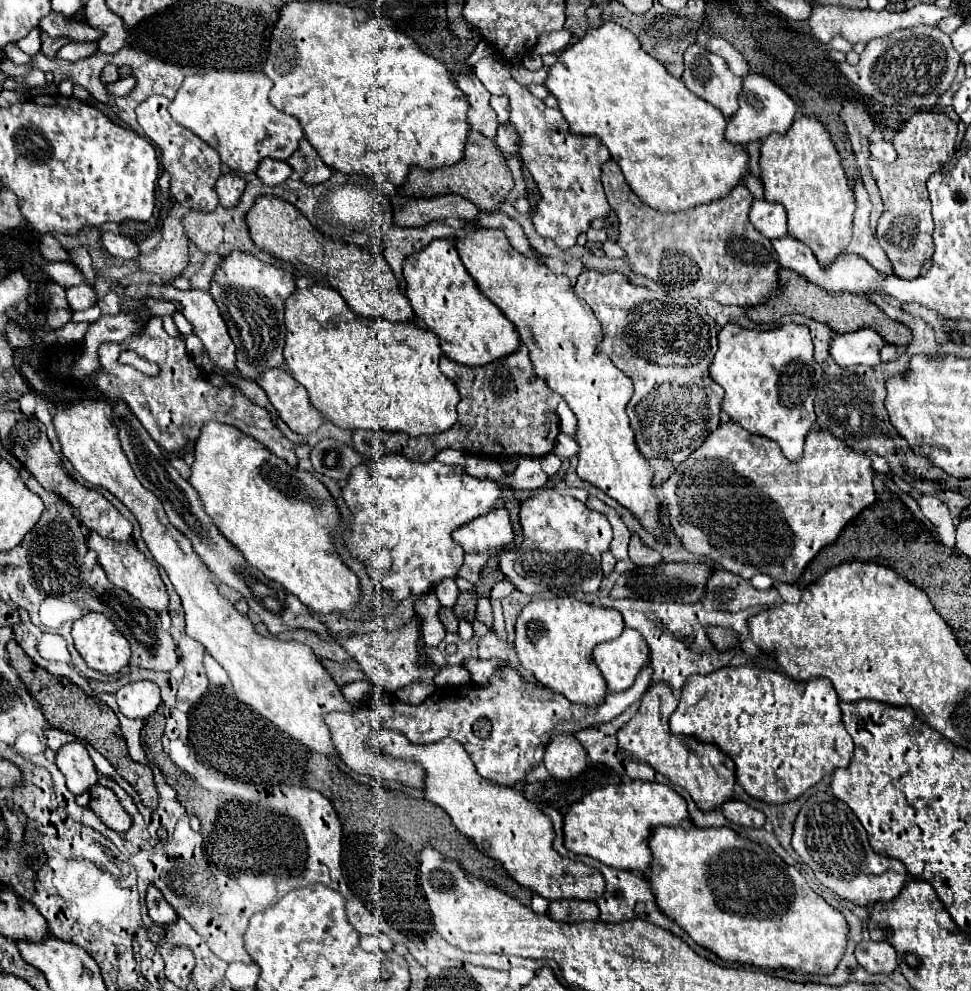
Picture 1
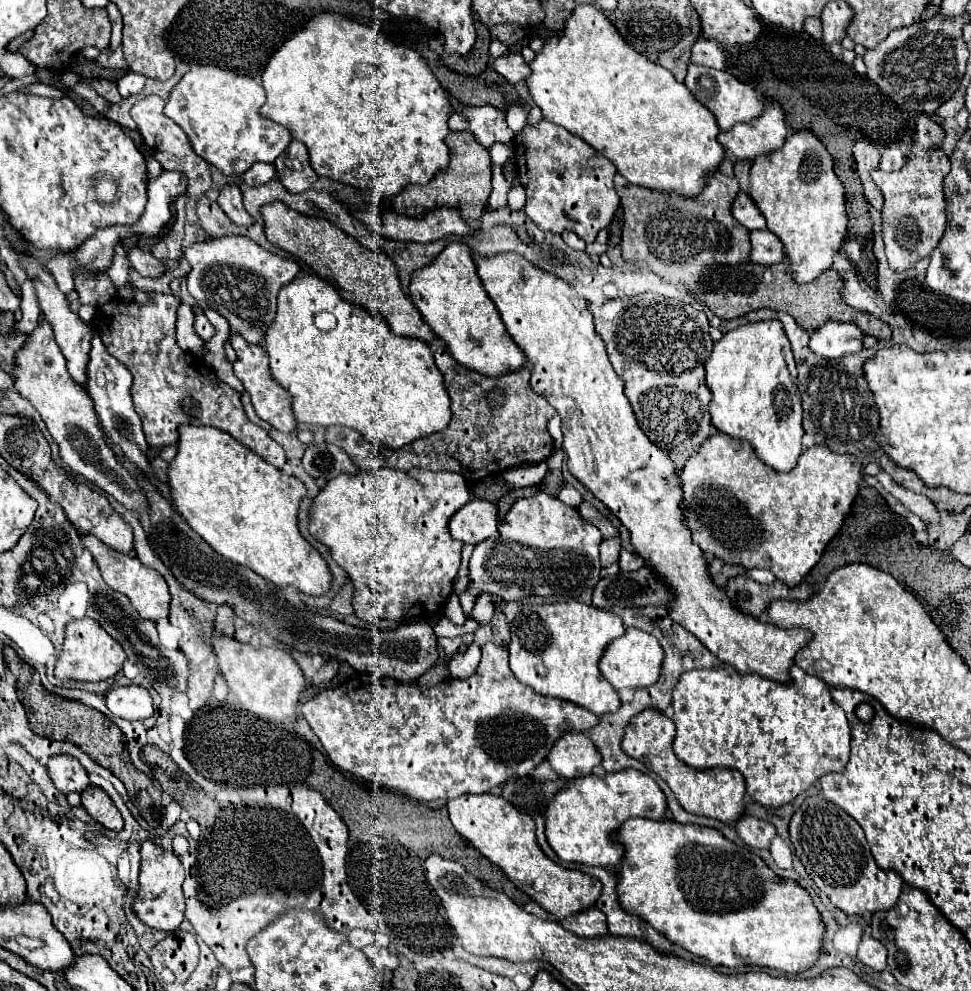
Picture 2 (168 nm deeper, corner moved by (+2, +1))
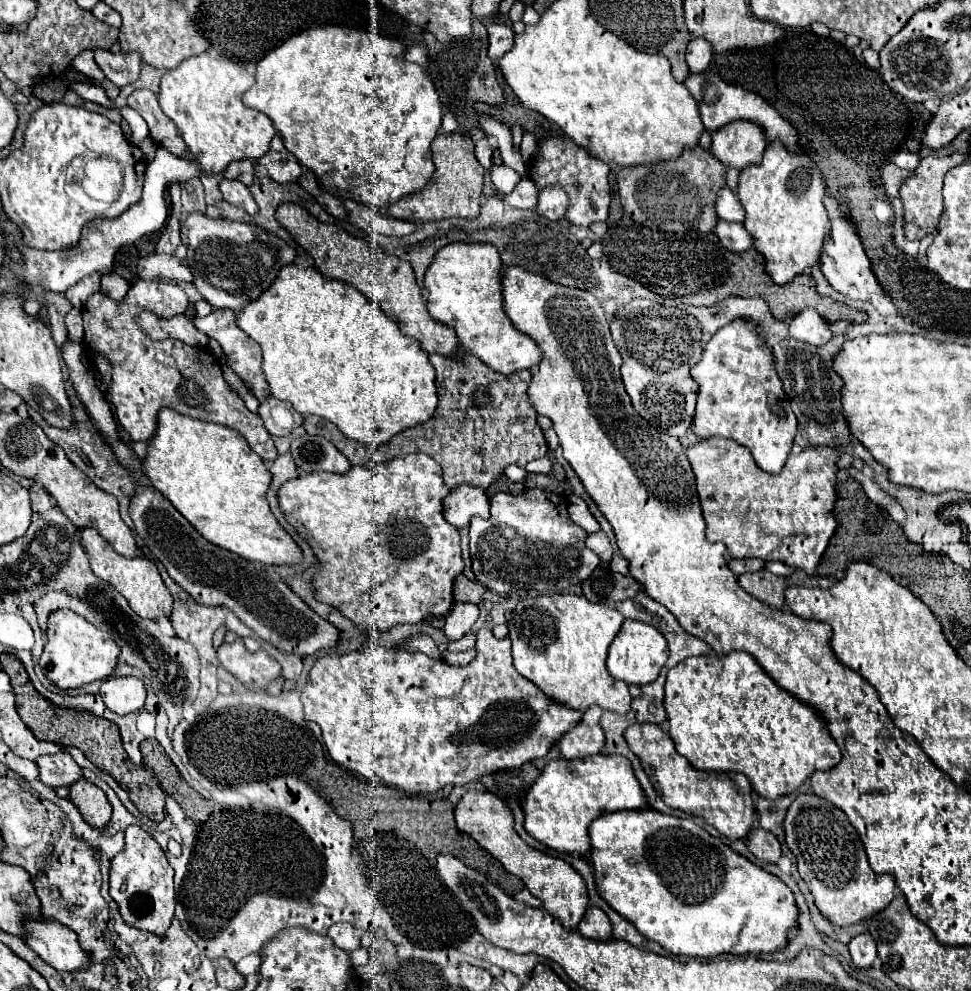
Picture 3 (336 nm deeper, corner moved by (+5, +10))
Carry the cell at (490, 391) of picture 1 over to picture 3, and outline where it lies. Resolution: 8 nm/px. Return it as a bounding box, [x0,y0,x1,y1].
[305,354,549,490]

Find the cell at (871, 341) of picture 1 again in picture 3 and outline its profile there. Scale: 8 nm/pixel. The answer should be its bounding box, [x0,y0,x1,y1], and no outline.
[789,310,831,346]

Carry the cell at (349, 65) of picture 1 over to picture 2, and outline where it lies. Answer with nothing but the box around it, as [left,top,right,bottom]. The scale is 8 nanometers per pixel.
[262,11,452,197]

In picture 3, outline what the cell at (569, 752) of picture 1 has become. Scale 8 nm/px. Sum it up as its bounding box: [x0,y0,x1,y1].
[559,724,605,760]

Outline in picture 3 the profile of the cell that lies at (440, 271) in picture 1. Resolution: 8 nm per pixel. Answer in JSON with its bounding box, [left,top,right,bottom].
[425,242,543,374]

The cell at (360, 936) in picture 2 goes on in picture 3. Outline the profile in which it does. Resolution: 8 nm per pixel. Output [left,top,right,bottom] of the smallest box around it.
[327,922,361,950]

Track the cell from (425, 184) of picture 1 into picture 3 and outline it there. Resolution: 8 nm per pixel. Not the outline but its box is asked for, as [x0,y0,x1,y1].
[387,134,485,222]

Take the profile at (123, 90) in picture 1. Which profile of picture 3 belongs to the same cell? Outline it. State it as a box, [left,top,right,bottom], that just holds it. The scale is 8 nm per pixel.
[95,50,141,86]

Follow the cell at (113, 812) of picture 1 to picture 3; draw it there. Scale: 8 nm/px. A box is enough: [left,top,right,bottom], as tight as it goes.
[69,778,111,828]

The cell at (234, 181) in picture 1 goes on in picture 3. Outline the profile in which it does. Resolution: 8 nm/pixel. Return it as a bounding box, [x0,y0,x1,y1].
[219,180,257,214]

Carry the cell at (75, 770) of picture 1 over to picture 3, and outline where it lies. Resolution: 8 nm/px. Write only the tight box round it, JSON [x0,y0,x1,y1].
[35,752,83,788]

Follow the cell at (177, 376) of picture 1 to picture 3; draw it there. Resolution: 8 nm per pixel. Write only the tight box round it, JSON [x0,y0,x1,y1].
[83,278,277,460]

